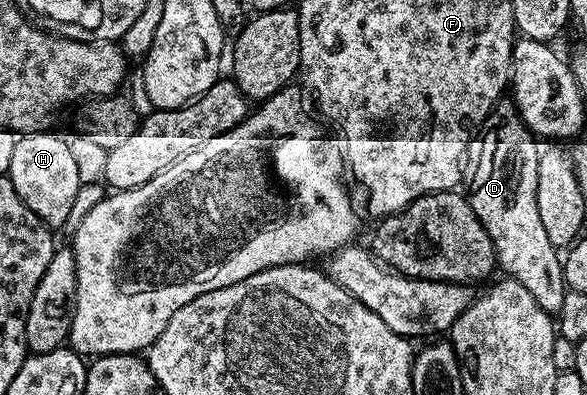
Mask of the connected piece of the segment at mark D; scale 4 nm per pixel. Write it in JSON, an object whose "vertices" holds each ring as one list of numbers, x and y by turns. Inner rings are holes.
{"vertices":[[503,98,494,105,494,108,486,117,484,125,485,131,481,133,480,139,475,138,470,142,470,150,466,153,464,161,464,172,468,177,468,184,470,180,470,192,468,191,468,199,472,210,476,214,476,218,480,218,480,222,484,226,484,230,488,234,488,238,492,238,492,246,494,247,494,258,499,269,503,268,505,275,509,279,520,282,520,286,524,286,524,290,528,290,532,294,532,298,536,298,536,302,541,306,545,312,551,314,558,314,564,305,564,298,568,291,566,283,564,282,564,270,562,269,563,257,560,255,559,249,552,246,551,240,548,238,547,232,544,230,544,225,540,223,540,210,536,206,536,186,538,185,538,157,540,155,540,147,538,148,539,141,531,134,526,128,526,123,519,118,518,110,514,107,509,99]]}

